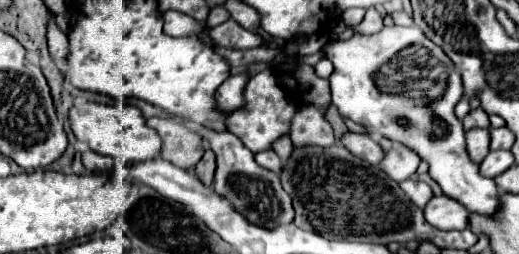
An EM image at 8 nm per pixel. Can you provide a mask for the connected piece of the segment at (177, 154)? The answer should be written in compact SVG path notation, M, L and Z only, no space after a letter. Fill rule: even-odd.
M158 117L148 119L146 123L148 127L156 129L162 139L162 149L160 149L162 159L170 161L180 169L190 169L202 159L204 155L202 137L196 131L188 129L184 123Z

